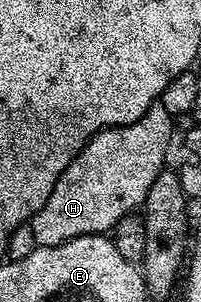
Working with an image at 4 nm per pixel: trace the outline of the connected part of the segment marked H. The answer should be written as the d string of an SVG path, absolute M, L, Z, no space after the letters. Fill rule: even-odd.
M155 104L131 124L99 131L81 149L79 156L75 156L75 160L67 164L67 168L57 177L51 196L47 196L47 204L43 204L43 208L39 208L39 212L31 219L34 243L37 246L58 246L67 240L88 234L108 235L113 225L123 220L123 216L144 207L147 192L151 192L151 184L155 184L155 176L159 176L162 170L166 169L165 157L169 154L169 141L173 138L173 124L175 118L167 109Z

